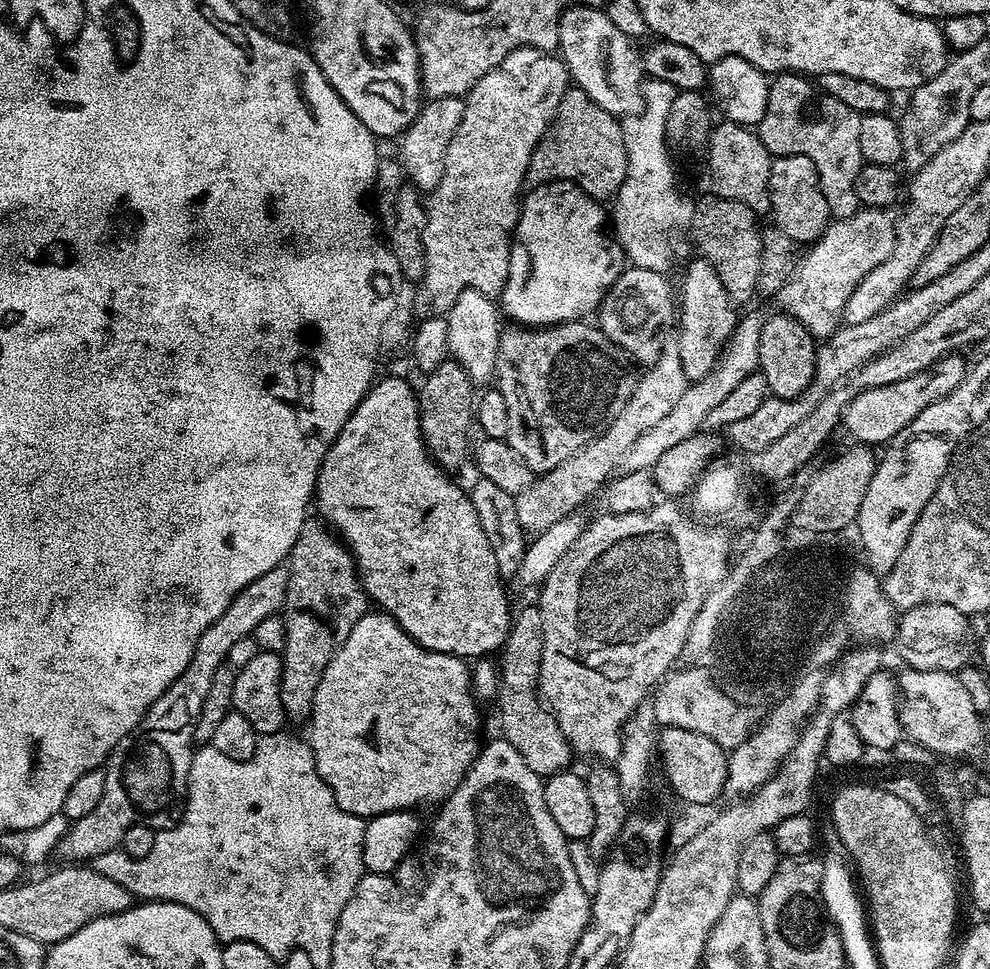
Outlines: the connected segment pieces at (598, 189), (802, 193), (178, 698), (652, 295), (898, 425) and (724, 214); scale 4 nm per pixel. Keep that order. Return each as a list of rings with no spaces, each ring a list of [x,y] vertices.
[[[570,86],[556,107],[556,115],[534,154],[530,154],[524,182],[529,189],[534,189],[551,180],[568,180],[595,200],[608,202],[622,186],[627,165],[621,121],[602,110],[602,106],[598,106],[598,102],[590,99],[582,89]]]
[[[777,156],[773,159],[770,166],[770,202],[772,203],[770,216],[771,219],[776,219],[773,220],[775,227],[796,241],[797,245],[808,246],[819,240],[830,223],[826,198],[822,198],[822,186],[818,182],[818,170],[814,170],[814,162],[810,162],[810,158],[805,156]]]
[[[281,566],[274,570],[266,570],[262,578],[254,578],[230,602],[223,614],[209,626],[195,646],[194,658],[190,658],[190,666],[182,670],[182,674],[168,687],[148,708],[148,713],[118,742],[116,749],[108,755],[103,765],[106,774],[106,790],[102,793],[102,802],[86,818],[71,821],[69,830],[60,840],[59,855],[64,855],[68,862],[92,862],[96,857],[107,852],[119,849],[122,834],[130,830],[135,824],[145,824],[154,829],[170,828],[179,822],[184,814],[184,802],[188,798],[188,775],[192,765],[194,741],[192,735],[196,729],[196,719],[202,714],[202,702],[206,693],[210,691],[214,673],[225,667],[228,654],[232,646],[241,638],[251,636],[252,631],[262,623],[265,618],[277,615],[286,602],[286,586],[288,585],[287,567]]]
[[[635,266],[625,267],[620,277],[608,287],[608,293],[602,298],[598,309],[598,327],[609,342],[615,344],[621,353],[633,356],[640,366],[651,366],[660,357],[666,347],[664,335],[668,327],[674,324],[674,288],[668,285],[669,277],[662,272],[637,268]]]
[[[960,354],[944,356],[938,362],[934,362],[934,366],[930,366],[925,372],[914,374],[914,378],[905,378],[902,382],[894,382],[890,386],[878,386],[858,393],[844,411],[843,431],[848,431],[853,436],[851,438],[853,441],[862,444],[887,445],[888,441],[893,440],[901,430],[910,426],[910,422],[914,422],[914,418],[918,418],[918,414],[926,410],[926,406],[946,398],[946,394],[950,394],[954,386],[958,386],[958,382],[966,378],[970,364],[962,357],[963,355]]]
[[[705,194],[692,206],[692,223],[690,233],[701,257],[715,270],[718,282],[724,287],[733,305],[741,306],[751,296],[757,295],[758,266],[762,266],[761,229],[756,228],[758,217],[742,202],[734,202],[730,198]]]

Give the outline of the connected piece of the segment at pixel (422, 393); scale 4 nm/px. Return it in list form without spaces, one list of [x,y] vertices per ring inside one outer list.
[[[448,358],[444,364],[438,366],[433,372],[423,377],[424,385],[419,385],[418,399],[420,401],[420,429],[424,445],[428,448],[428,454],[445,470],[456,468],[464,459],[469,459],[470,443],[466,440],[466,426],[474,419],[474,383],[467,376],[462,366],[455,360]]]

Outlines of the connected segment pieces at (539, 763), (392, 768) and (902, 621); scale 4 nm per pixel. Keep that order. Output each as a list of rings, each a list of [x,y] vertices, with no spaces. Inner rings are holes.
[[[532,606],[532,608],[524,608],[521,612],[517,611],[512,618],[512,625],[508,631],[508,637],[504,640],[504,646],[498,653],[498,671],[500,673],[500,687],[497,688],[494,697],[494,704],[500,707],[500,728],[502,731],[503,739],[510,742],[510,746],[514,746],[514,750],[518,750],[518,754],[522,754],[522,758],[526,761],[526,766],[530,766],[530,770],[534,770],[534,774],[538,774],[542,778],[547,778],[555,774],[555,772],[563,772],[569,767],[568,764],[571,760],[574,760],[574,753],[566,742],[566,738],[562,734],[562,730],[558,726],[558,722],[552,716],[551,712],[548,711],[547,707],[542,703],[542,697],[538,691],[540,687],[540,663],[542,662],[542,646],[544,645],[544,635],[542,634],[542,614],[540,613],[539,607]]]
[[[369,610],[357,622],[354,630],[350,630],[350,638],[342,642],[330,666],[326,666],[326,674],[322,674],[322,682],[318,682],[318,694],[314,694],[314,706],[310,717],[310,725],[312,724],[310,747],[312,756],[316,760],[318,774],[330,786],[338,806],[342,806],[342,810],[355,816],[371,818],[387,812],[416,810],[419,809],[419,804],[439,805],[460,785],[462,778],[468,773],[470,766],[476,761],[477,754],[480,753],[482,747],[480,710],[476,704],[478,705],[478,697],[472,691],[472,674],[469,665],[461,657],[423,648],[421,644],[410,638],[410,634],[406,634],[406,630],[402,630],[402,626],[398,626],[398,622],[394,622],[392,616],[387,616],[379,610]]]
[[[923,604],[901,611],[896,622],[895,647],[900,647],[900,656],[903,663],[910,668],[918,670],[942,670],[943,672],[959,673],[961,668],[969,667],[974,656],[974,636],[969,617],[964,613],[954,610],[954,606],[945,604]]]

